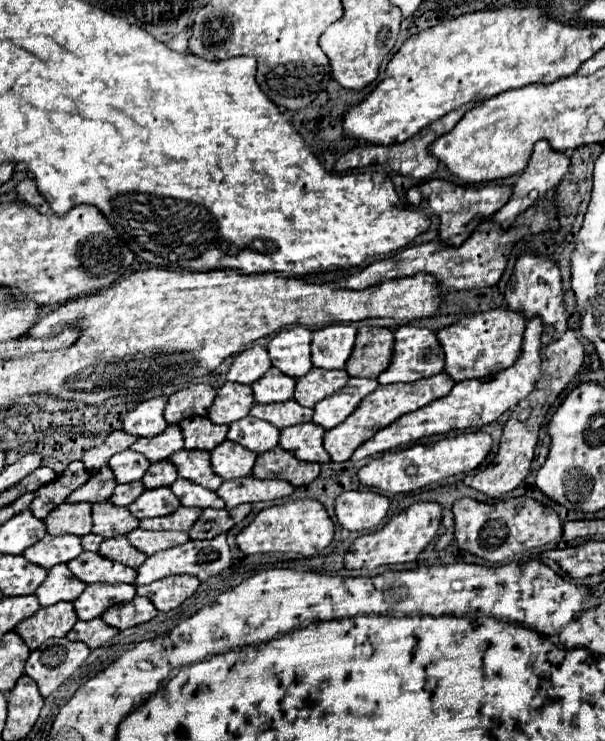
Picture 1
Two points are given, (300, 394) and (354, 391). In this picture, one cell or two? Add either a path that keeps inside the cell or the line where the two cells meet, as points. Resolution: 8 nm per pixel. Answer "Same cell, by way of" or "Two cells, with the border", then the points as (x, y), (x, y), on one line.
Two cells, with the border (313, 408), (314, 405), (323, 401), (332, 393), (345, 387), (351, 378)

